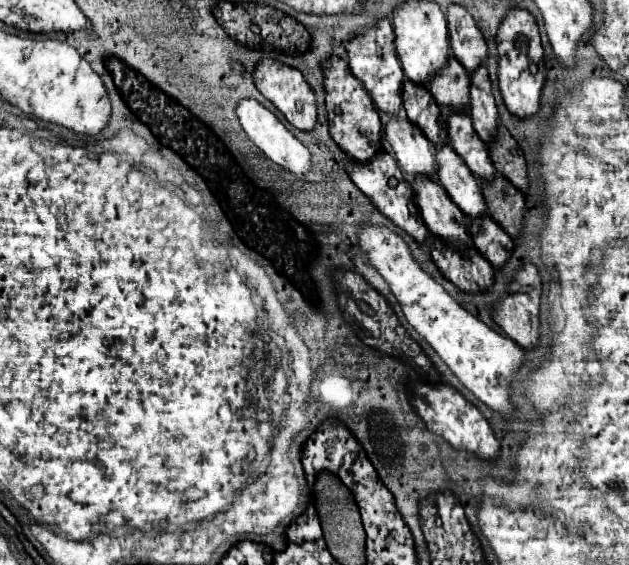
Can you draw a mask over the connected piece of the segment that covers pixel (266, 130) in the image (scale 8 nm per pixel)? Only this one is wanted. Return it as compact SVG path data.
M242 100L238 104L238 118L240 124L244 128L244 132L248 134L248 138L278 166L282 166L284 170L288 170L290 174L302 178L308 176L312 170L312 154L308 152L308 148L304 144L298 142L298 138L268 110L264 108L260 102L256 100Z

